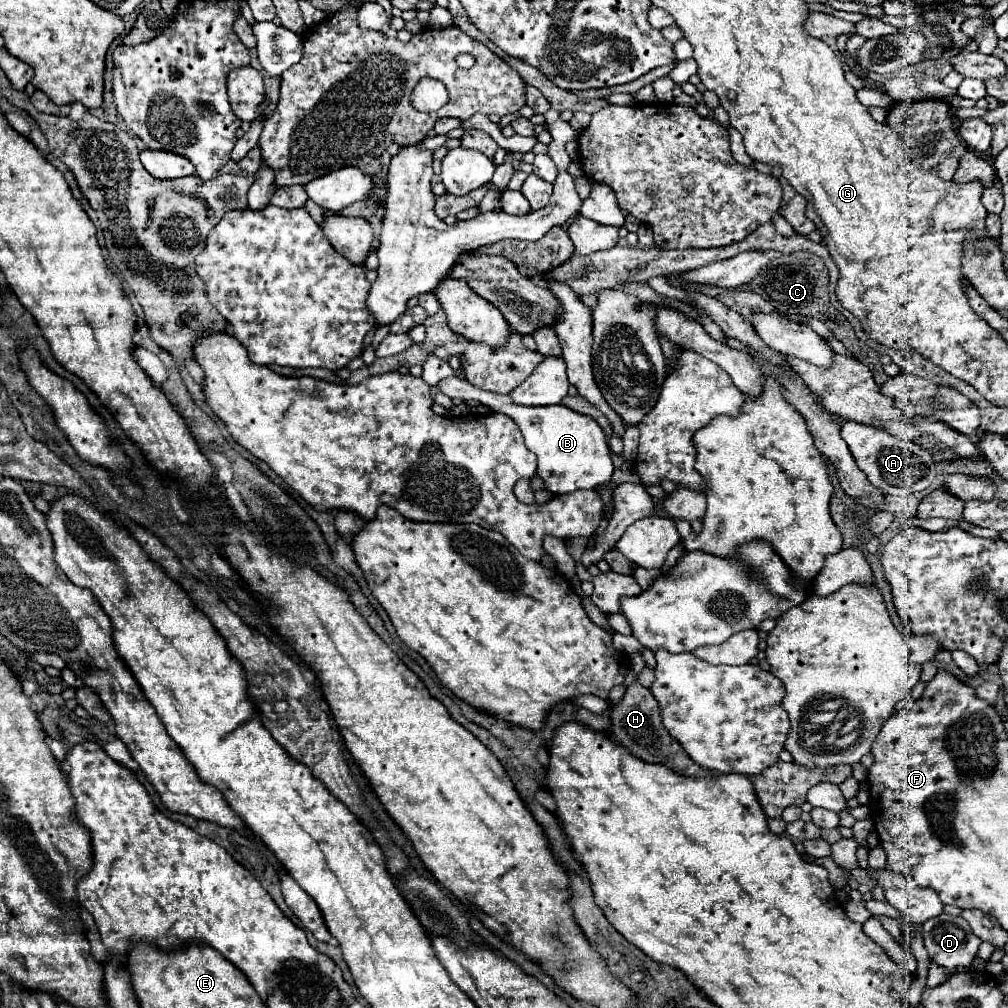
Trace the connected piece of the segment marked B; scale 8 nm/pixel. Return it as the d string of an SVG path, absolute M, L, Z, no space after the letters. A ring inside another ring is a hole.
M446 377L438 383L438 389L448 397L460 397L462 401L478 401L492 411L510 415L526 439L526 447L538 457L538 475L544 479L544 485L554 495L572 493L578 489L594 489L610 481L614 473L612 453L606 441L604 429L588 415L580 415L564 405L546 405L546 407L526 407L514 405L506 395L482 391L458 377Z

